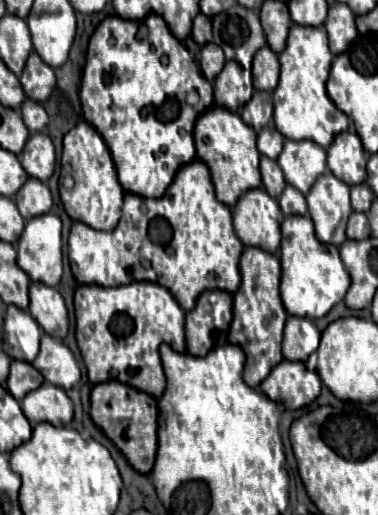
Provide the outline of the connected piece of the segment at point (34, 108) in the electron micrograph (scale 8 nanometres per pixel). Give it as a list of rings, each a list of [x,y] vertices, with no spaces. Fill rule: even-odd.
[[[26,98],[26,100],[24,100],[24,106],[22,106],[20,110],[22,110],[24,124],[28,126],[28,130],[30,130],[32,134],[42,132],[42,130],[48,126],[48,114],[46,114],[46,110],[40,106],[40,102],[32,102],[30,98]]]

